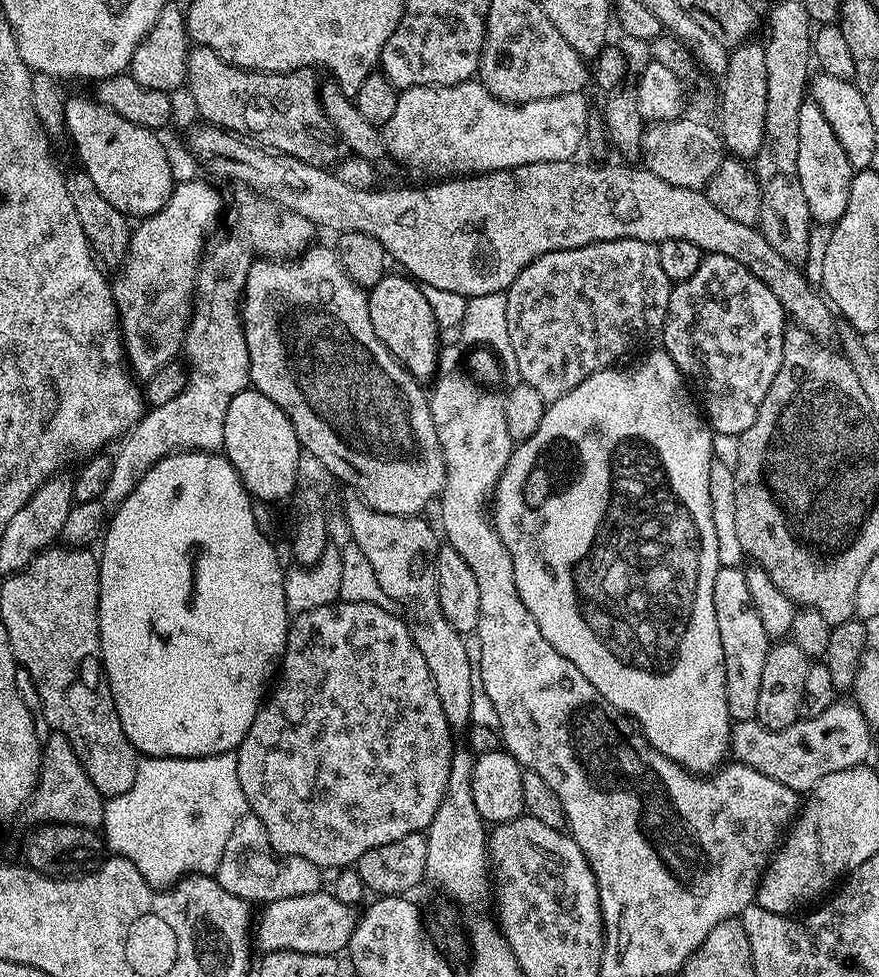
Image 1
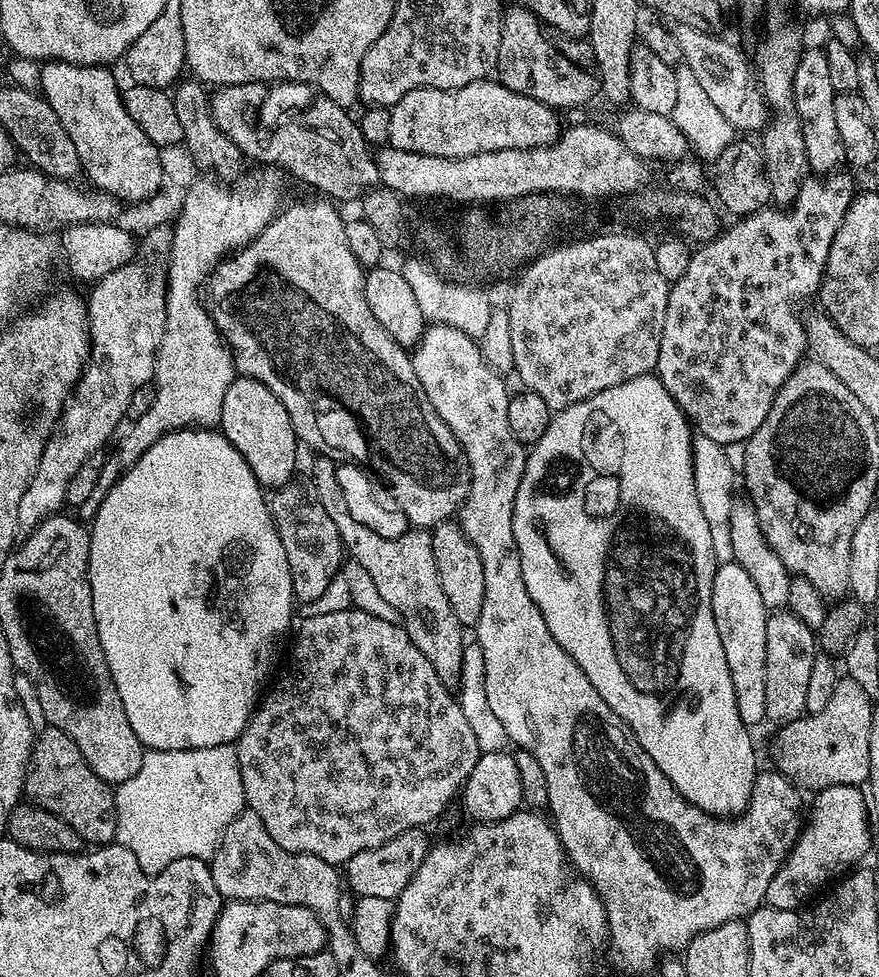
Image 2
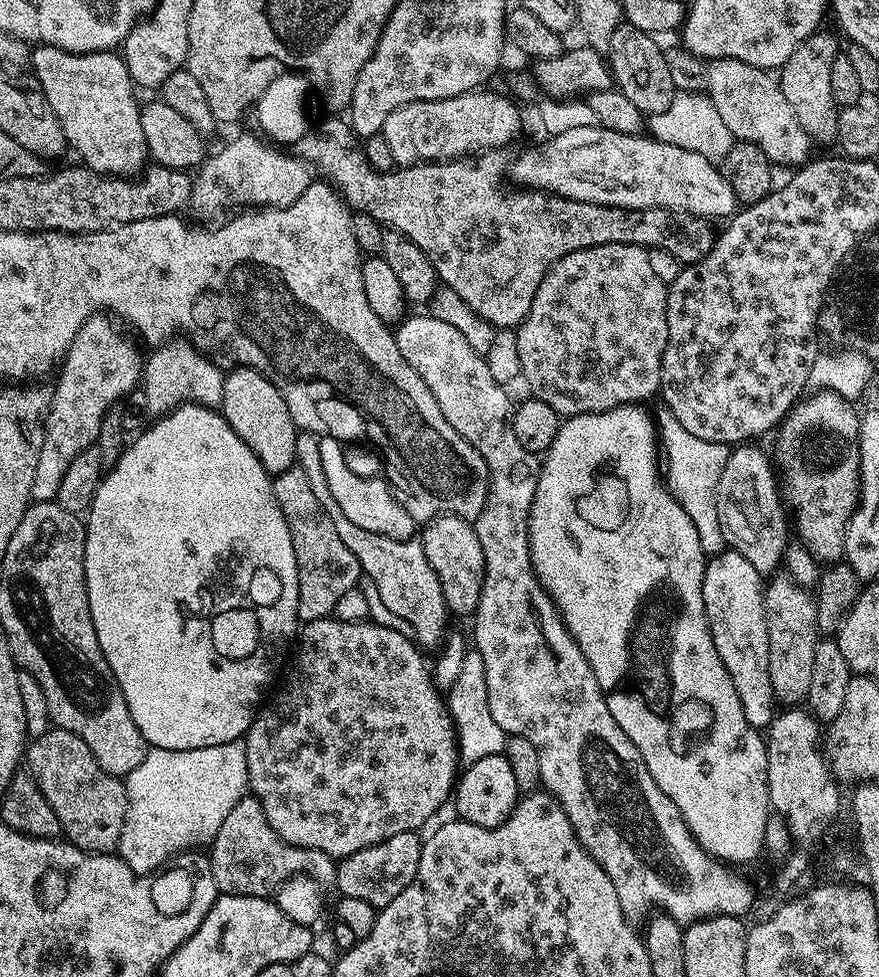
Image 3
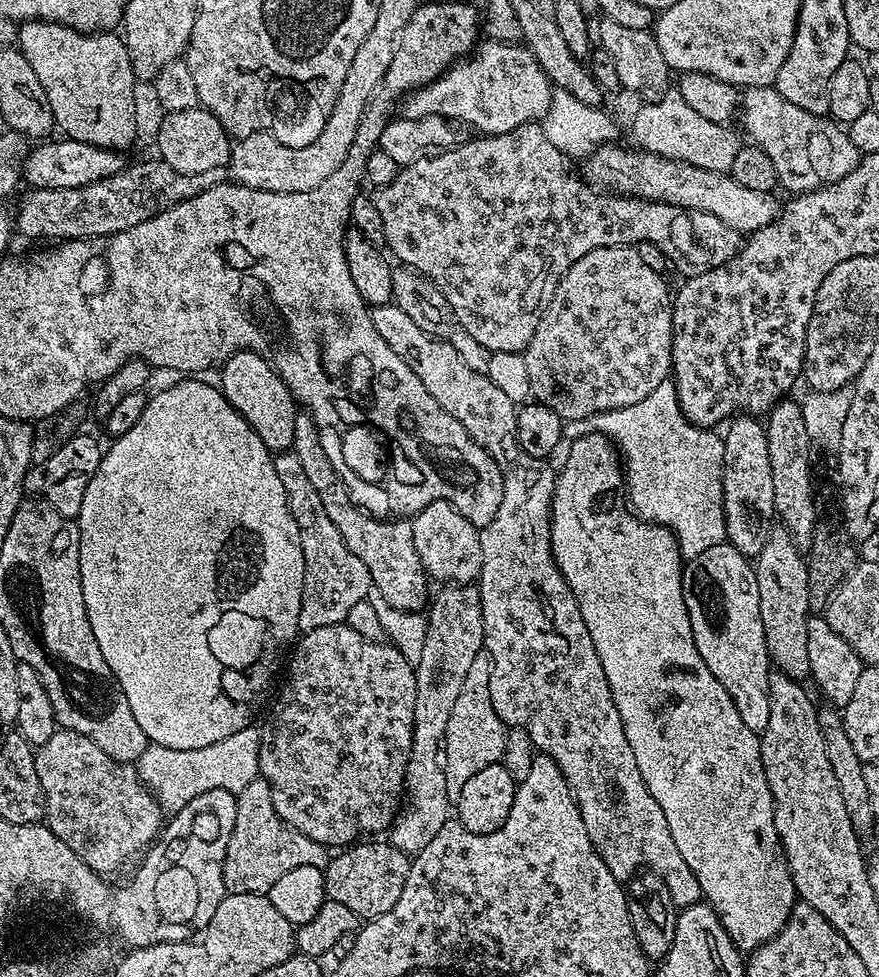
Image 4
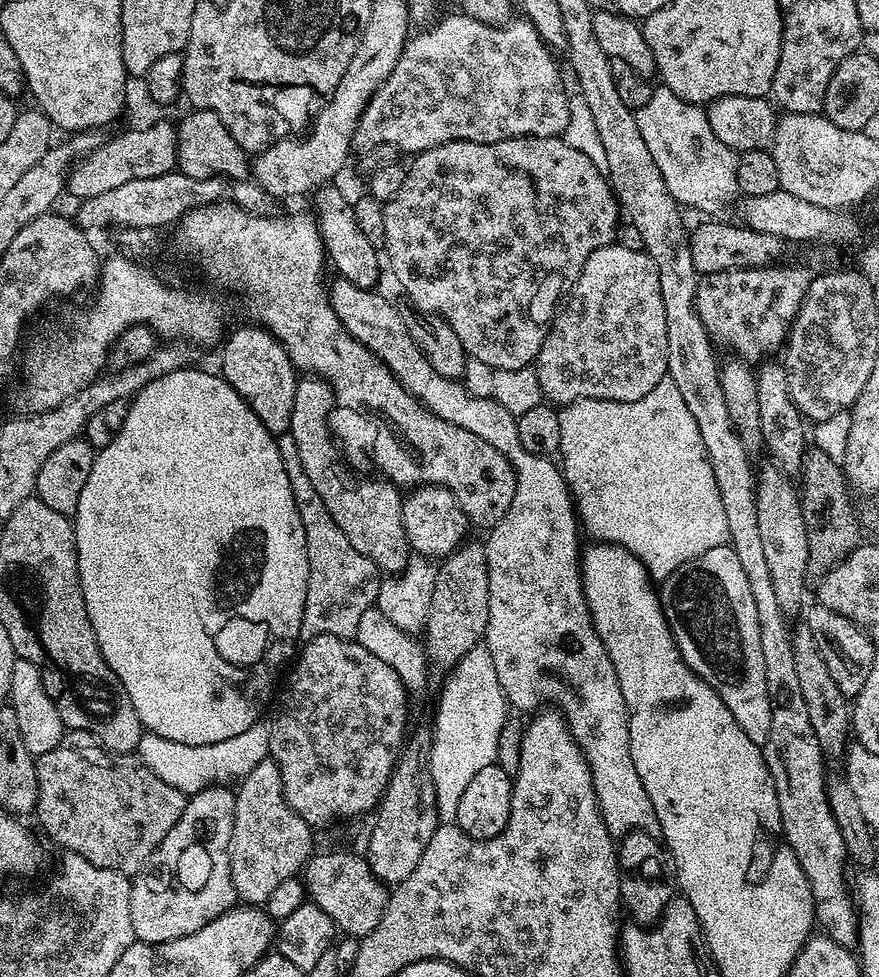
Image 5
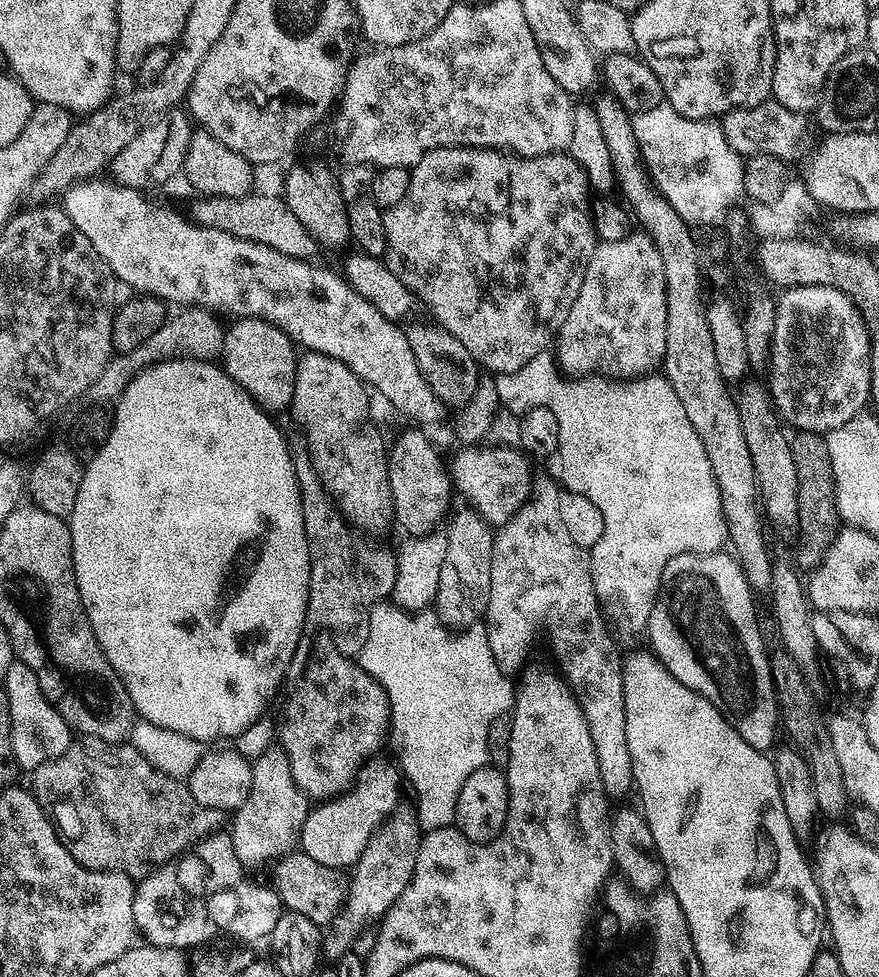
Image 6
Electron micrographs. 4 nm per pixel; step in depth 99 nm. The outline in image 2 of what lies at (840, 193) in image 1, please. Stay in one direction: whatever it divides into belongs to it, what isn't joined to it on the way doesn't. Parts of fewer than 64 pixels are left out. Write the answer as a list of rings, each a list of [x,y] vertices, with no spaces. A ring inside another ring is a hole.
[[[809,47],[800,55],[798,68],[794,70],[794,106],[798,110],[808,168],[816,174],[831,174],[845,163],[842,134],[838,134],[838,122],[834,118],[837,95],[834,86],[830,86],[830,70],[827,69],[824,48]]]

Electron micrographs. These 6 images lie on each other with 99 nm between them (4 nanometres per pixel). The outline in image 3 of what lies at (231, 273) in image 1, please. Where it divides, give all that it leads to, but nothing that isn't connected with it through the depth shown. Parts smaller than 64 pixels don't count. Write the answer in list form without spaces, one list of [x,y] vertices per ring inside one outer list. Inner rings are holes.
[[[259,135],[236,136],[229,144],[224,144],[216,153],[209,155],[200,164],[192,183],[190,208],[204,216],[212,216],[223,208],[228,210],[259,210],[261,208],[285,208],[294,203],[314,183],[314,172],[305,160],[295,154],[289,154],[271,143],[265,142]],[[173,338],[155,349],[152,357],[142,364],[142,391],[149,417],[168,415],[181,404],[202,404],[205,408],[216,408],[222,398],[225,373],[217,368],[207,356],[202,355],[191,342],[184,338]]]

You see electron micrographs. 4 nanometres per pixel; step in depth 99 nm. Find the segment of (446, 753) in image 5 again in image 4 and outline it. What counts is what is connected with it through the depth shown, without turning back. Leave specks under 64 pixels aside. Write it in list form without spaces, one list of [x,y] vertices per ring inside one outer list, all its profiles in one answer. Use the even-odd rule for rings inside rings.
[[[480,651],[466,676],[464,689],[458,695],[450,715],[449,728],[446,730],[444,742],[444,767],[446,774],[446,790],[454,798],[462,794],[462,786],[478,770],[486,770],[486,766],[499,764],[504,759],[504,734],[506,725],[494,714],[494,702],[490,702],[490,674],[492,660],[487,652]]]

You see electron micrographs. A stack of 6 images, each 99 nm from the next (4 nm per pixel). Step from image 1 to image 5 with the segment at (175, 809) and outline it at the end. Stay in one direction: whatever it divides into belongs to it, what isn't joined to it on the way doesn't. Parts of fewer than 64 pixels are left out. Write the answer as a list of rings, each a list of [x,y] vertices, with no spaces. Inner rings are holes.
[[[261,722],[250,726],[250,730],[245,730],[243,734],[237,734],[234,738],[226,738],[226,742],[214,742],[213,744],[203,744],[202,746],[190,746],[182,742],[170,742],[170,738],[156,736],[150,731],[145,731],[140,737],[135,755],[140,757],[140,761],[162,782],[170,782],[179,792],[191,794],[200,792],[203,788],[219,785],[221,782],[239,782],[243,780],[258,762],[269,759],[270,734],[269,725]]]

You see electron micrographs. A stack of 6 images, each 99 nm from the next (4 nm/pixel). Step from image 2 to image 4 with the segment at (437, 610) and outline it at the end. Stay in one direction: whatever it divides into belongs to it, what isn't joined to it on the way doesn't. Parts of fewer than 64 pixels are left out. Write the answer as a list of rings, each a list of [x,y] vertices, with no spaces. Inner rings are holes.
[[[297,415],[291,451],[298,454],[302,470],[309,482],[314,485],[326,515],[330,517],[330,522],[334,522],[334,526],[338,526],[338,534],[342,534],[342,542],[346,542],[350,554],[355,554],[362,561],[362,566],[366,566],[374,592],[394,610],[423,613],[430,603],[430,577],[424,571],[422,558],[414,546],[411,519],[392,520],[393,518],[372,516],[352,504],[347,488],[322,450],[319,441],[320,427],[311,415]]]

